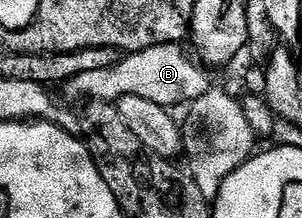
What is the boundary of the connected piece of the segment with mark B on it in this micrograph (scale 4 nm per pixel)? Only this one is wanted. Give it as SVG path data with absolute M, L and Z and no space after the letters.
M163 44L129 52L121 55L120 61L114 66L106 66L106 70L78 74L63 85L62 91L68 96L84 96L85 101L118 102L127 96L146 98L146 102L158 102L158 106L175 109L175 104L180 104L183 100L191 102L202 98L213 87L212 80L208 77L209 69L193 59L189 49L185 48L180 44Z

